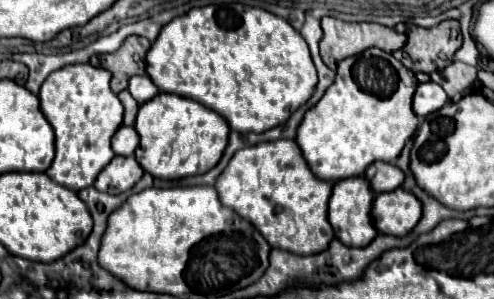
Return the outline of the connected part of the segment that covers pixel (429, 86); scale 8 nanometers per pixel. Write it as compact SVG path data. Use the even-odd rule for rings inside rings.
M420 83L416 87L416 93L414 93L414 99L412 99L412 109L418 117L424 117L436 109L440 109L444 103L446 103L446 93L444 89L438 85L438 83Z

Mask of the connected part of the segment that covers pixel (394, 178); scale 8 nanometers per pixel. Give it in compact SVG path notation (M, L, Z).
M372 163L366 171L364 171L364 179L368 181L370 189L374 193L382 193L382 191L392 191L396 187L400 187L400 179L404 175L400 175L400 169L390 165L390 163Z

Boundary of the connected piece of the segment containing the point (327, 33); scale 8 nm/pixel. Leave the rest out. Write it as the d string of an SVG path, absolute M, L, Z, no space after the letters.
M334 17L322 19L324 37L320 41L320 55L328 61L342 61L358 55L368 47L380 47L382 51L396 51L406 43L402 33L378 23L346 23Z

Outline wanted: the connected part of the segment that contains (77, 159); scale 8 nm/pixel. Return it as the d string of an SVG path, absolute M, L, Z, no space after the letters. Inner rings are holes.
M66 65L48 75L40 87L40 109L56 133L56 157L46 171L56 183L80 191L90 187L98 173L112 161L110 139L122 125L124 107L110 89L110 73L102 67Z

